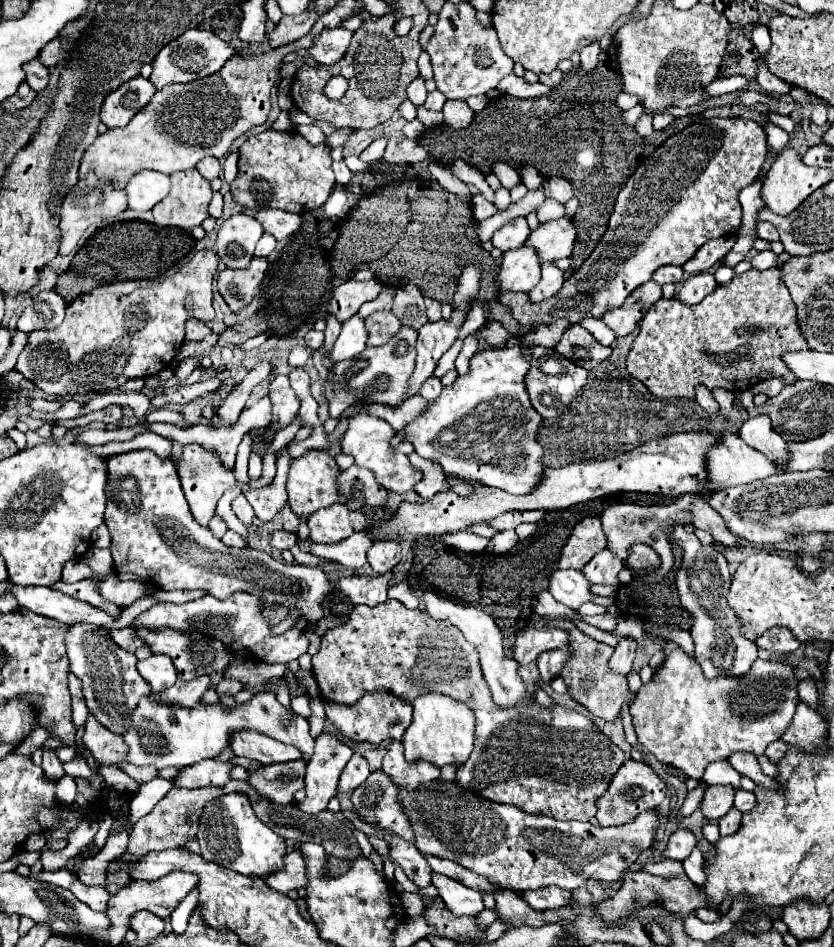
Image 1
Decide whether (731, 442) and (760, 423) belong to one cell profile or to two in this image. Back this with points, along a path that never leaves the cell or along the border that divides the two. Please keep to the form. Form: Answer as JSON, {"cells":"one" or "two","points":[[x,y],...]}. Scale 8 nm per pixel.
{"cells":"two","points":[[737,430],[740,438],[750,448],[756,449],[760,454],[764,454],[764,456],[768,457],[768,460],[771,460],[777,467],[783,469]]}

